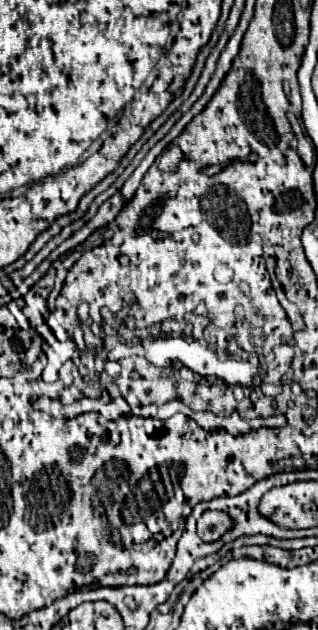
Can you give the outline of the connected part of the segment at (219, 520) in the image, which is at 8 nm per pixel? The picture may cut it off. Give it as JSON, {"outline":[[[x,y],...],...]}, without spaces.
{"outline":[[[206,511],[198,519],[198,535],[206,543],[220,539],[228,529],[232,529],[232,517],[224,511]]]}

